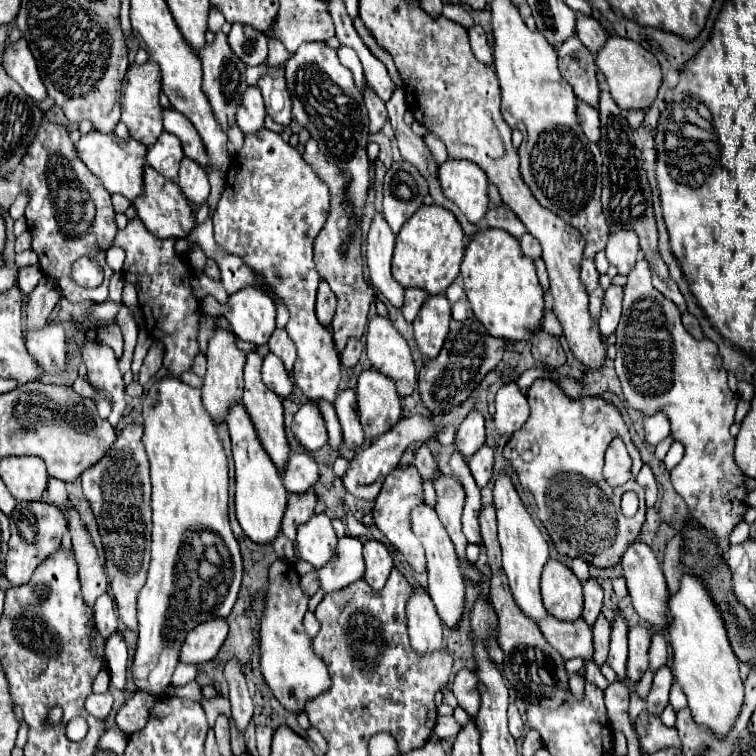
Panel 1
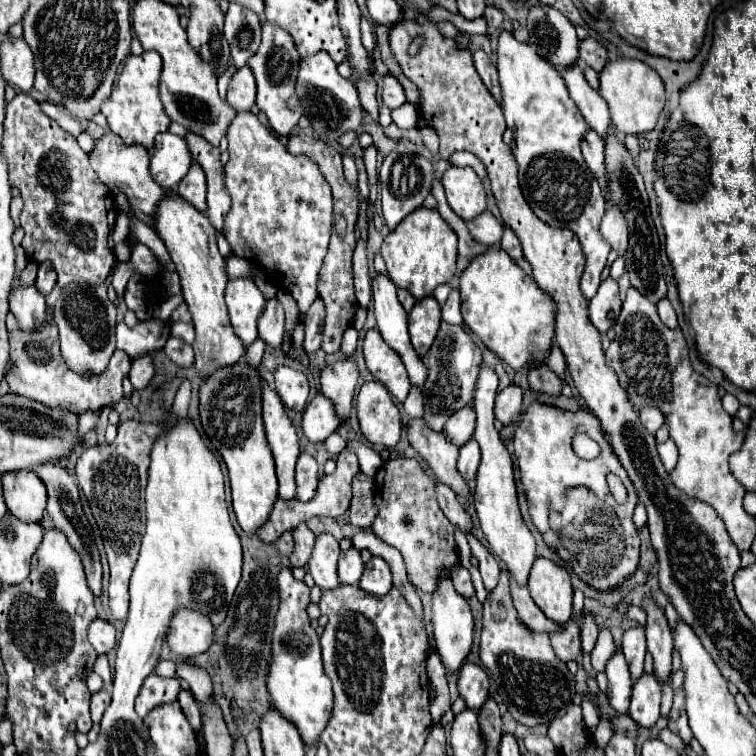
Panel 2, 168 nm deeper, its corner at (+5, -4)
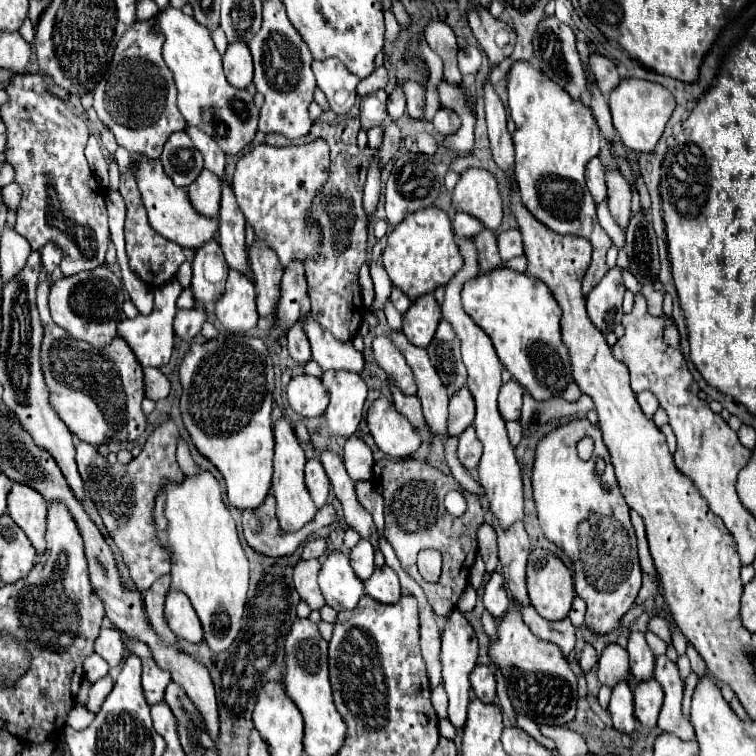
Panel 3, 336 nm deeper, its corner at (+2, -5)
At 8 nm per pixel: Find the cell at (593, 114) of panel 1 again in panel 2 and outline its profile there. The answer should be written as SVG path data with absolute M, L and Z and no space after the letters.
M587 132L581 140L581 150L585 156L587 166L597 178L603 178L605 174L605 164L603 164L603 138L597 136L597 132Z

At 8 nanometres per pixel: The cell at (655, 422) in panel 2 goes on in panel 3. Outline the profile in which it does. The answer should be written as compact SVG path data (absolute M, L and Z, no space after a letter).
M640 391L636 397L638 397L638 403L640 403L640 407L642 407L644 415L652 419L654 411L658 409L658 401L656 401L656 397L654 397L650 391Z

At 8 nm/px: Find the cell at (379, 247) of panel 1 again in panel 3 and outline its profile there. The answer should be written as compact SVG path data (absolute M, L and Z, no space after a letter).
M402 331L398 333L390 333L390 339L398 345L398 349L404 353L408 365L414 371L416 383L418 383L418 399L422 403L422 411L424 411L424 421L430 427L430 431L444 439L448 437L448 393L446 387L442 383L442 379L438 377L434 365L428 359L426 349L412 345Z

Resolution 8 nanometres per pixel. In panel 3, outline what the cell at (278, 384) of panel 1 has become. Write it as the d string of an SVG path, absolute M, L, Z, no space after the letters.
M298 375L288 385L288 401L302 417L320 417L328 407L328 391L318 377Z

